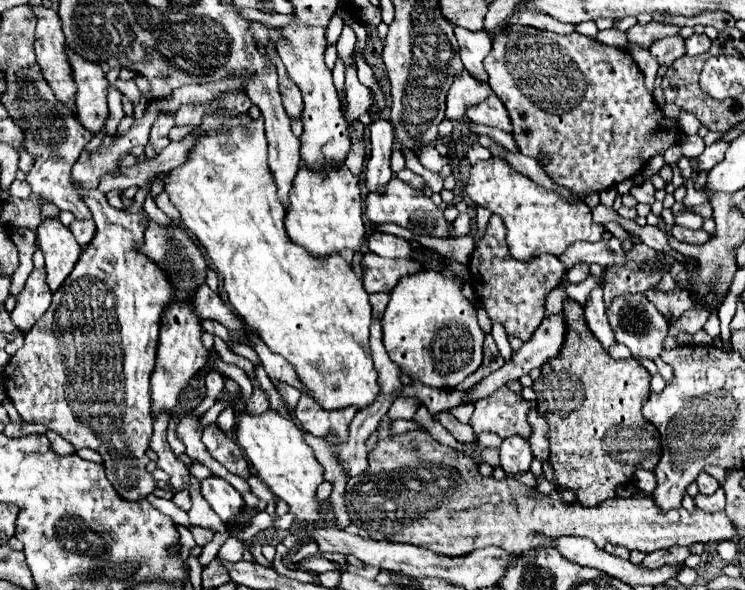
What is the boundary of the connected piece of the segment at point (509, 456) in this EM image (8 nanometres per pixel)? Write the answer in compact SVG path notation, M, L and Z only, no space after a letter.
M516 434L516 436L502 440L500 460L502 460L502 468L508 476L516 474L516 472L526 472L530 468L532 458L534 458L532 448L530 448L530 442L526 438Z

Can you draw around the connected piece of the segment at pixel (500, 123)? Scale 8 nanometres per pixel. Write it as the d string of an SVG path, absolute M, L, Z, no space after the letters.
M490 94L484 102L480 102L476 108L468 108L468 118L476 124L494 126L508 134L512 134L512 120L508 116L508 110L500 102L496 94Z

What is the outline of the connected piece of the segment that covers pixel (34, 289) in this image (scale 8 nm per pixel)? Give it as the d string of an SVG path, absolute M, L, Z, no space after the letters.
M32 270L32 274L26 280L24 290L18 296L16 308L12 310L12 322L22 332L30 330L36 320L42 318L42 314L48 310L52 300L52 290L46 284L46 270Z

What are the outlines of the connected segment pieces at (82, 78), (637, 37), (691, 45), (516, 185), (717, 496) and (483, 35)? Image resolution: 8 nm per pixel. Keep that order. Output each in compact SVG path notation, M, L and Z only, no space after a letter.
M66 46L66 56L72 68L72 80L76 82L76 112L80 122L92 132L100 132L106 118L106 76L98 62L90 62Z
M648 22L648 24L634 24L626 36L630 44L636 44L640 48L650 48L656 40L666 38L666 36L674 36L678 34L680 28L676 26L666 26L666 24L658 24L658 22Z
M692 34L686 38L686 54L688 56L698 56L704 54L710 48L710 38L706 34Z
M494 156L472 166L466 194L476 206L484 206L492 214L498 214L502 218L508 230L506 242L510 254L524 264L532 262L540 254L560 256L576 240L596 242L602 240L602 236L606 234L606 228L592 220L590 208L584 202L568 202L560 198L552 190L534 184L530 178L516 172L504 160Z
M719 487L712 495L703 495L699 493L698 496L694 498L694 502L699 509L705 512L713 513L724 510L726 504L725 491L722 487Z
M456 26L456 28L454 28L454 34L456 34L456 40L458 40L460 56L462 56L462 62L464 62L466 70L468 70L480 84L486 84L486 86L488 86L488 74L486 74L486 70L484 70L484 66L482 66L482 60L484 60L484 56L488 54L488 48L490 48L488 32L484 32L484 30L468 32L466 28Z

